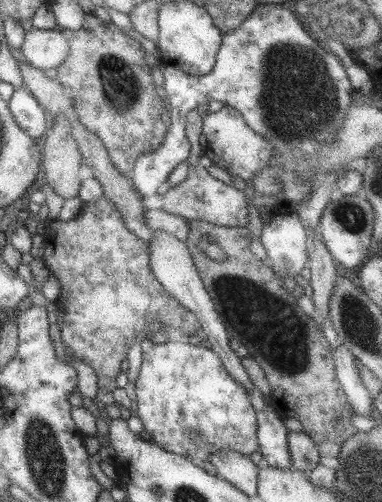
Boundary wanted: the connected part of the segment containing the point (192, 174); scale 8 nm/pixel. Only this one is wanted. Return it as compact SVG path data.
M199 164L188 165L184 171L185 180L173 187L164 187L157 195L161 200L161 208L168 214L175 215L187 220L205 220L211 224L225 227L243 227L247 225L247 206L249 198L241 190L233 187L233 184L224 184L223 182L211 177L207 169Z

